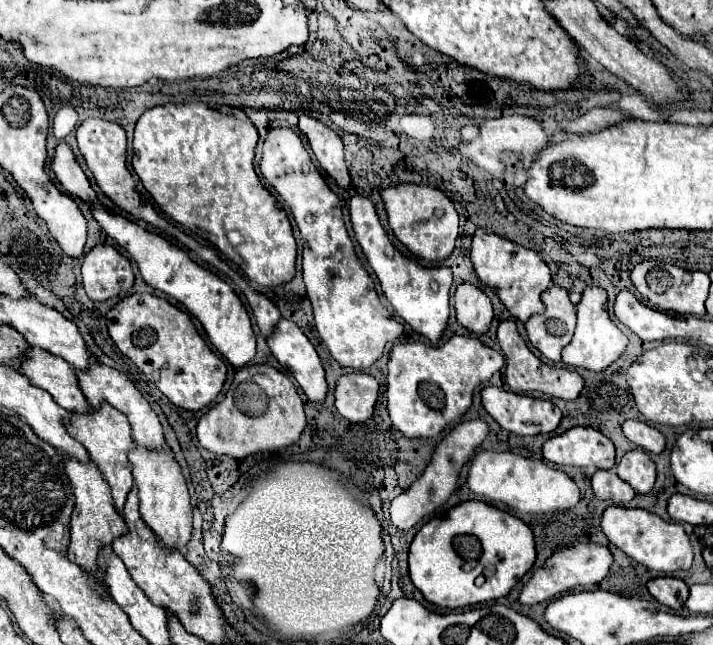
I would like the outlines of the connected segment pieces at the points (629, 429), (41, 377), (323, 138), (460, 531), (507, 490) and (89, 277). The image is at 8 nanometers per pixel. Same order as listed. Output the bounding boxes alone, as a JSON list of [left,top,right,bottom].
[[622,420,666,454],[20,348,92,412],[298,116,350,188],[408,500,536,610],[466,450,580,514],[82,246,134,302]]

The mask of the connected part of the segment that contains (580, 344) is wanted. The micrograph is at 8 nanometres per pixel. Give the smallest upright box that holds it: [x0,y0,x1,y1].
[562,286,628,372]

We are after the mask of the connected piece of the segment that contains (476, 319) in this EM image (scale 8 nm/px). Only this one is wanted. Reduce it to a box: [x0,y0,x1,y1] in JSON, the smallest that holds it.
[454,282,494,334]

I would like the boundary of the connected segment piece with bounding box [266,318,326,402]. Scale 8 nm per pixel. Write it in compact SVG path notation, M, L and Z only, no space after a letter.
M280 318L278 320L278 326L274 326L272 334L266 338L272 354L276 356L276 360L296 378L296 382L300 384L300 388L304 390L304 394L310 398L310 400L318 400L322 402L324 396L326 396L326 380L324 380L324 368L322 368L322 362L316 354L316 348L310 344L310 340L304 336L304 332L292 322L292 320L286 320L286 318Z

